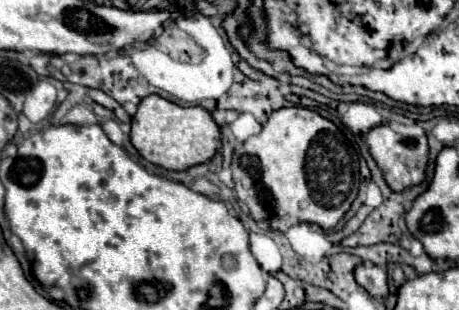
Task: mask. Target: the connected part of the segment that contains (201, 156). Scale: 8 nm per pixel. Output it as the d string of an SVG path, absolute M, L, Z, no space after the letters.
M149 94L143 98L137 106L137 114L131 120L131 144L145 160L167 170L187 170L195 164L211 160L219 148L219 140L219 126L205 108L183 108L161 98L159 94Z

